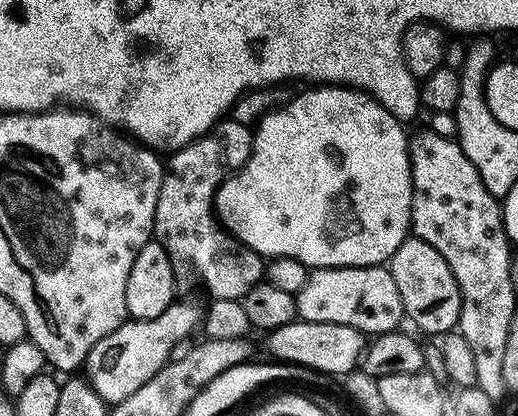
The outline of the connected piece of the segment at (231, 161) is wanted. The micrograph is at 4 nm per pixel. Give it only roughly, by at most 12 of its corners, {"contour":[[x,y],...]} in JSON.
{"contour":[[223,119],[169,154],[153,240],[174,288],[241,299],[264,261],[215,205],[254,129]]}

